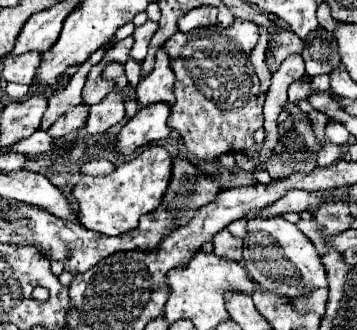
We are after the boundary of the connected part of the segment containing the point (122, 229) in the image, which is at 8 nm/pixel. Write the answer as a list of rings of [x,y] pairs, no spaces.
[[[152,145],[144,149],[136,159],[122,163],[114,173],[106,177],[90,177],[84,175],[72,189],[72,195],[78,203],[78,219],[80,223],[104,235],[122,235],[134,231],[142,215],[154,211],[168,189],[172,173],[172,157],[164,147]]]

